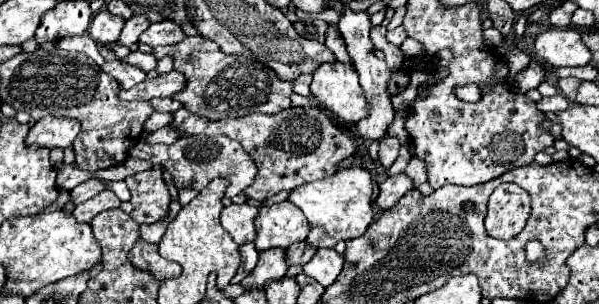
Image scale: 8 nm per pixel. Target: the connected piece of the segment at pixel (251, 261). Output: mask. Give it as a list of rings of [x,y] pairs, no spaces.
[[[245,243],[241,245],[241,265],[239,265],[239,271],[237,275],[231,279],[233,283],[241,283],[245,275],[251,273],[251,269],[257,265],[257,259],[259,259],[259,251],[255,249],[255,243]]]

